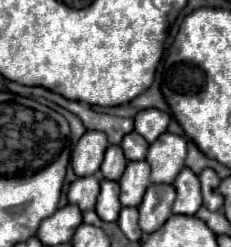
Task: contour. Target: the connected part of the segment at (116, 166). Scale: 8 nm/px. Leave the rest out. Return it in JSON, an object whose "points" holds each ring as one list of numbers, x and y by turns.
{"points":[[108,145,106,155,104,155,104,161,102,161,102,167,100,167,100,173,106,179,118,181,118,177,122,175,122,169,124,167,126,167,126,157,124,157,120,145]]}

